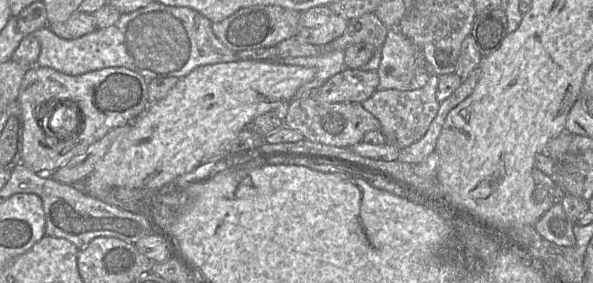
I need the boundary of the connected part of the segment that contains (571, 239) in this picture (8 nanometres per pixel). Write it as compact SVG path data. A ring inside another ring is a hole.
M561 204L553 205L534 225L544 239L564 247L576 244L575 223L565 214Z

